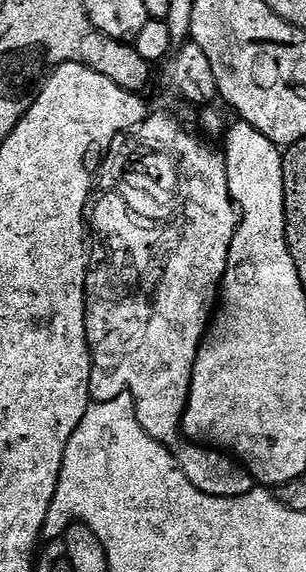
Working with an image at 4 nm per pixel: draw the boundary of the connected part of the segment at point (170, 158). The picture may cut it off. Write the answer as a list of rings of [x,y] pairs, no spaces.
[[[149,113],[148,117],[135,130],[131,131],[130,138],[132,138],[132,143],[121,154],[113,153],[111,156],[105,157],[102,163],[102,175],[104,174],[106,181],[116,183],[109,190],[102,191],[100,195],[97,193],[91,199],[90,213],[86,218],[86,226],[90,231],[91,241],[93,243],[96,241],[100,245],[97,250],[95,247],[94,265],[89,269],[88,280],[84,283],[86,336],[88,337],[88,347],[92,353],[92,375],[88,381],[88,389],[91,397],[96,400],[115,398],[117,394],[128,393],[136,405],[138,424],[142,424],[142,428],[146,428],[146,432],[151,438],[158,440],[164,446],[174,448],[176,463],[180,465],[182,472],[186,472],[186,480],[190,480],[190,484],[194,484],[194,488],[219,498],[231,499],[234,496],[246,496],[253,493],[254,479],[239,461],[233,460],[227,453],[215,448],[182,440],[184,413],[186,412],[186,404],[190,396],[190,384],[192,383],[192,369],[200,351],[200,343],[204,341],[208,324],[212,321],[213,313],[218,306],[220,288],[228,263],[230,244],[236,235],[238,207],[233,202],[232,193],[228,187],[228,169],[224,163],[224,156],[219,149],[211,150],[206,143],[199,142],[178,119],[171,118],[168,114]]]

